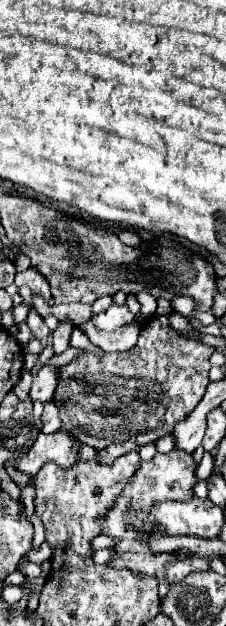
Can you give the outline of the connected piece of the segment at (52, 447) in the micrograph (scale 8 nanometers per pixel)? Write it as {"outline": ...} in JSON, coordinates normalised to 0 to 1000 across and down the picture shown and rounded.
{"outline":[[[288,687],[243,693],[181,690],[146,716],[75,738],[75,751],[155,760],[199,738],[243,738],[261,748],[314,748],[332,738],[350,738],[350,712],[332,700]]]}

